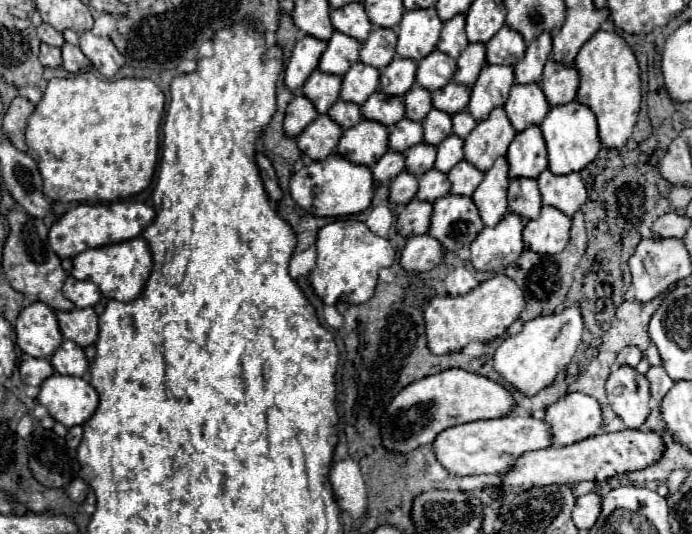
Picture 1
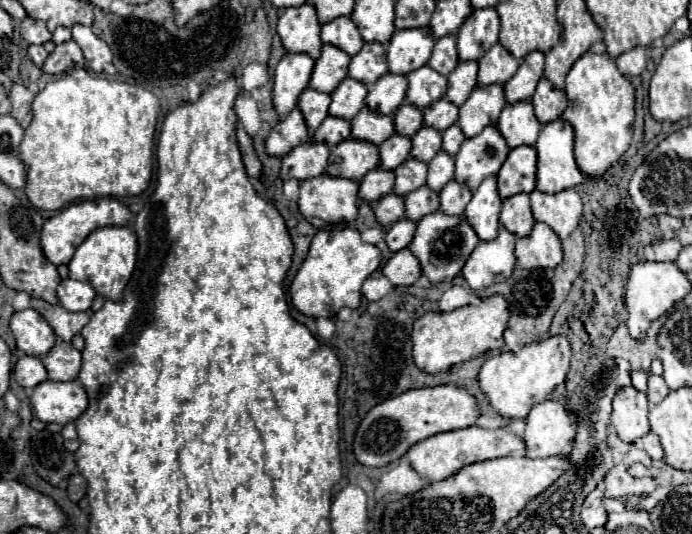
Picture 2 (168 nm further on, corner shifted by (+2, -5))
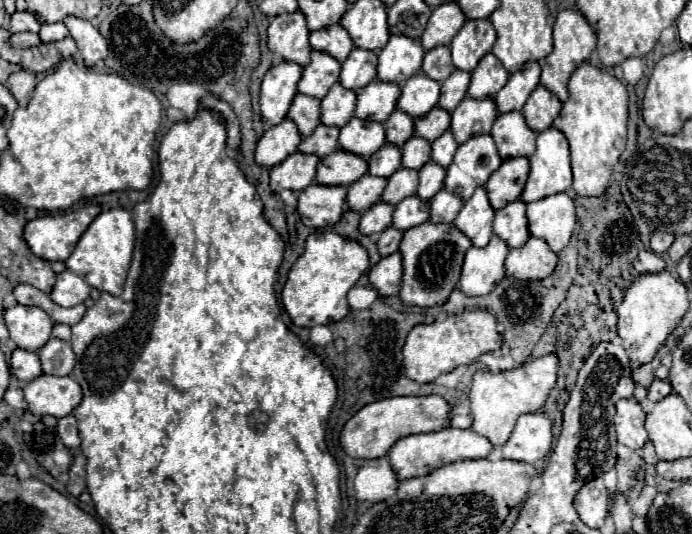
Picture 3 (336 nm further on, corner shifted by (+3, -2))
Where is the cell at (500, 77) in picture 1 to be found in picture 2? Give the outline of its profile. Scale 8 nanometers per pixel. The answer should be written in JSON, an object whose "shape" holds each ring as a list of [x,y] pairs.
{"shape":[[[501,84],[491,86],[477,86],[473,94],[467,98],[467,102],[459,108],[459,126],[467,138],[477,136],[483,132],[483,128],[493,126],[501,114],[501,110],[507,106],[505,90]]]}

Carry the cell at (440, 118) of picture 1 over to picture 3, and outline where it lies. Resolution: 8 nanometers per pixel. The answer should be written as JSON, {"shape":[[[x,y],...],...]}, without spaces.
{"shape":[[[410,137],[402,145],[402,167],[404,169],[420,169],[430,161],[430,143],[422,137]]]}

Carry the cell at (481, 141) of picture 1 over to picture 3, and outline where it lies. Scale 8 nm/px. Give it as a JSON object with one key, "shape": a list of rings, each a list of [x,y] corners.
{"shape":[[[478,135],[458,147],[452,165],[446,169],[444,189],[468,201],[476,187],[484,185],[488,177],[502,165],[496,145],[490,135]]]}

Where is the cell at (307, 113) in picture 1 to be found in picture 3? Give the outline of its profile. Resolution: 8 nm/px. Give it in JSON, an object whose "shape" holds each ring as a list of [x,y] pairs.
{"shape":[[[284,119],[282,123],[270,127],[256,145],[256,163],[260,167],[274,167],[276,163],[282,163],[292,151],[298,149],[300,133],[296,125],[290,119]]]}

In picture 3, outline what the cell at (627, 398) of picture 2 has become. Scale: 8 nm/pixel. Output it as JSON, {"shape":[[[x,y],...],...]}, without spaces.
{"shape":[[[622,399],[616,403],[616,433],[618,433],[618,443],[626,445],[630,449],[640,449],[648,441],[648,433],[644,429],[644,411],[640,403],[634,399]]]}

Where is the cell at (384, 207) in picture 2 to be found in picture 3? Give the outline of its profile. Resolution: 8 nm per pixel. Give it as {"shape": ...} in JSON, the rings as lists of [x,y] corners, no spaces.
{"shape":[[[376,203],[374,207],[370,207],[366,213],[362,213],[360,219],[360,233],[362,235],[374,235],[374,233],[382,233],[390,223],[392,223],[392,211],[394,207],[388,203]]]}

